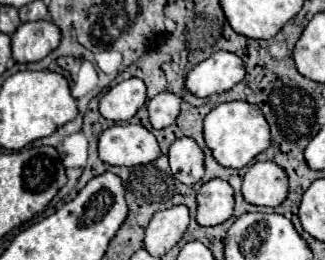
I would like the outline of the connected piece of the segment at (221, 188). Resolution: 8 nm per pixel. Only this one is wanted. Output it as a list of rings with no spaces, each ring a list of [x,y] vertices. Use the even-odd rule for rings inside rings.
[[[211,179],[197,191],[197,217],[203,227],[213,227],[227,221],[233,213],[233,189],[223,179]]]

